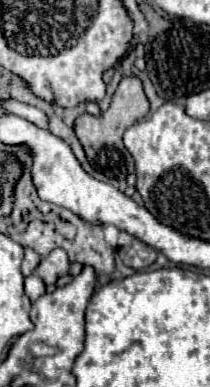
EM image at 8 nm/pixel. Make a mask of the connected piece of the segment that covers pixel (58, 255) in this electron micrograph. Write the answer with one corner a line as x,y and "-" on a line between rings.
54,249
50,255
46,255
40,265
36,267
36,275
46,283
46,285
54,285
58,277
66,275
70,267
68,255
62,249

